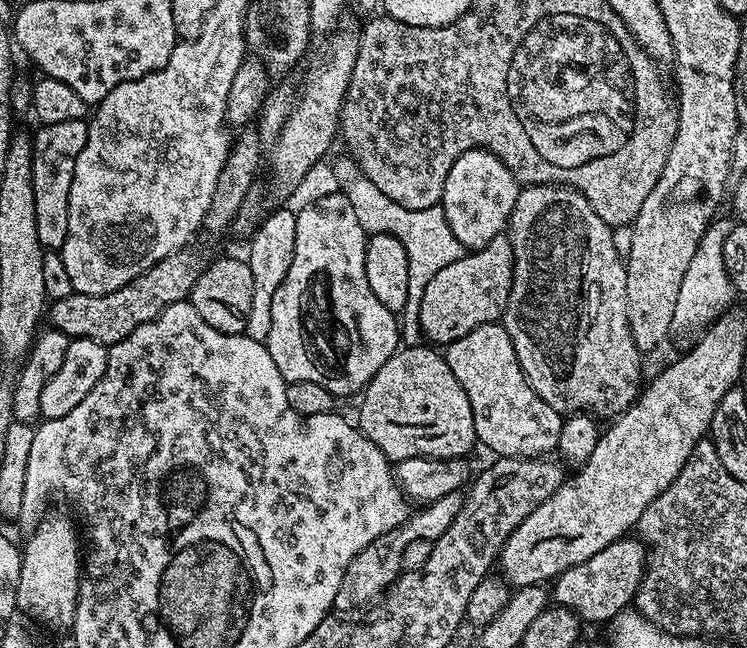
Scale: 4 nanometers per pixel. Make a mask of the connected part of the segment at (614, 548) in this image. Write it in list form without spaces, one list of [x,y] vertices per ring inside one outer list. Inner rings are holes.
[[[621,538],[610,546],[598,550],[594,558],[579,564],[555,577],[553,599],[561,608],[570,608],[583,621],[604,620],[610,622],[619,612],[625,611],[635,601],[636,593],[644,580],[646,558],[644,562],[644,548],[632,538]]]

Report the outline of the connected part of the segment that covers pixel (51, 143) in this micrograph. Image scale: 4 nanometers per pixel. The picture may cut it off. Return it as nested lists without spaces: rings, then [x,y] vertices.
[[[71,120],[70,122],[58,122],[57,124],[46,124],[39,129],[40,133],[35,133],[34,139],[32,141],[32,181],[34,182],[34,214],[36,221],[38,222],[38,238],[41,244],[44,245],[45,249],[48,250],[60,250],[64,247],[64,239],[68,236],[68,219],[70,218],[70,182],[74,178],[74,162],[78,162],[78,154],[82,154],[82,146],[86,146],[86,138],[88,137],[88,124],[84,120]]]

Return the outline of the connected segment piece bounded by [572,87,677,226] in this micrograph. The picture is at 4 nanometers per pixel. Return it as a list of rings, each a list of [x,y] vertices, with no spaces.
[[[661,87],[644,92],[644,96],[634,96],[635,104],[644,104],[644,120],[634,120],[631,135],[615,152],[573,169],[575,191],[586,198],[594,214],[609,226],[631,225],[642,210],[642,202],[646,202],[646,194],[654,190],[662,174],[672,139],[676,136],[677,118],[677,113],[668,109],[670,104],[665,94]]]

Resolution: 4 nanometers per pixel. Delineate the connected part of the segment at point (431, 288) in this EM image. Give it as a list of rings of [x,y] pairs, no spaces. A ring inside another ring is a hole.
[[[501,234],[495,236],[485,248],[469,251],[450,266],[442,266],[442,270],[430,278],[420,303],[423,335],[446,346],[478,326],[497,323],[508,305],[515,265],[512,241]]]

